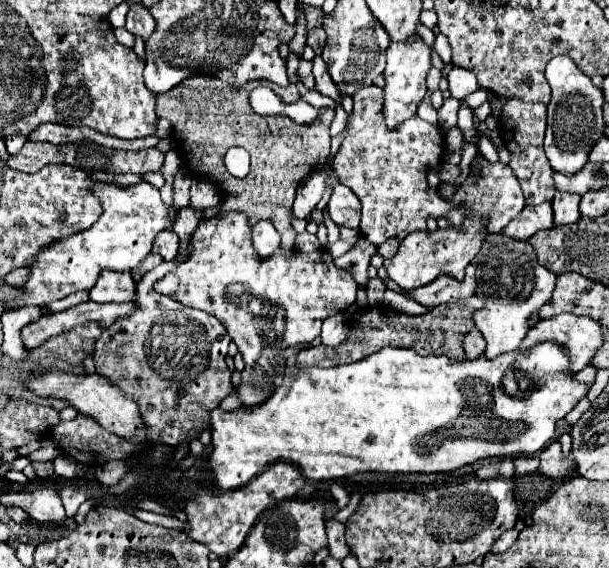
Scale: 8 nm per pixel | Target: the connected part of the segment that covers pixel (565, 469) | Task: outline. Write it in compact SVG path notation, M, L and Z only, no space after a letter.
M552 442L550 446L546 446L546 450L540 452L540 472L544 476L560 480L562 476L566 476L572 470L576 470L572 460L560 458L560 442Z

